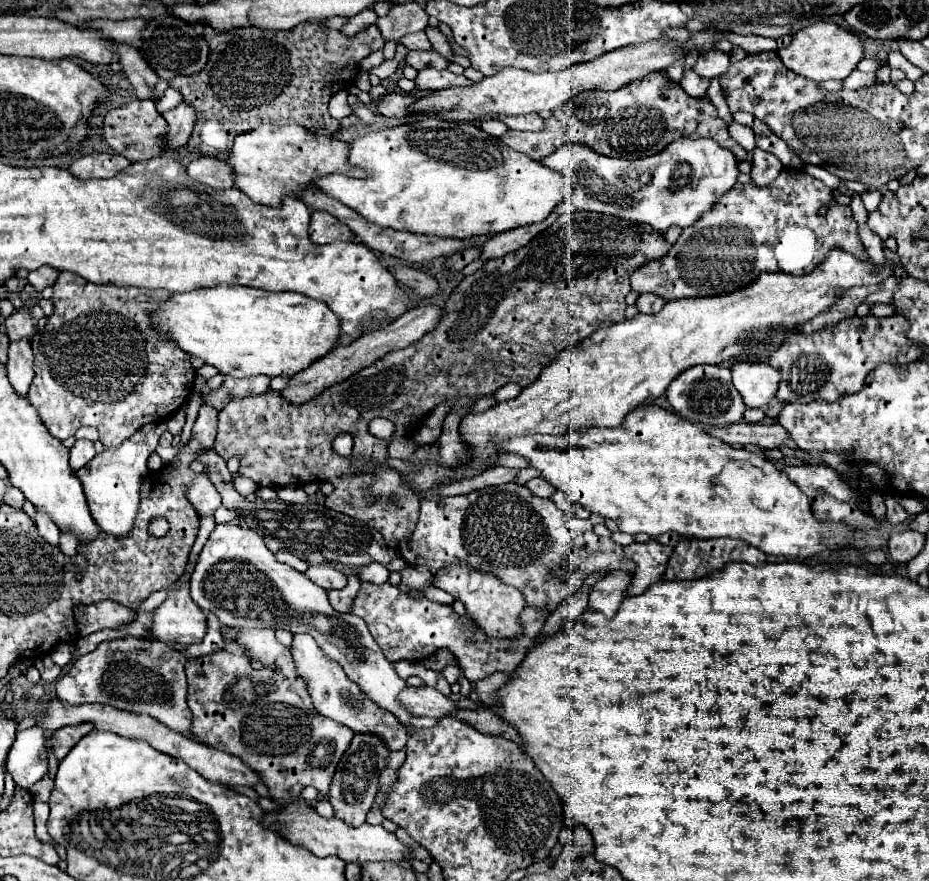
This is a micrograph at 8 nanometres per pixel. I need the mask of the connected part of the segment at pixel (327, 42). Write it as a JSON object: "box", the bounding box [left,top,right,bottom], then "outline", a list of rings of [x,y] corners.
{"box":[169,24,385,158],"outline":[[[203,24],[205,40],[211,48],[207,68],[199,74],[187,78],[179,76],[169,82],[171,88],[183,92],[183,102],[195,108],[197,122],[193,128],[193,136],[189,140],[189,148],[201,154],[213,154],[219,158],[223,150],[231,148],[231,138],[239,132],[253,130],[263,122],[271,124],[301,124],[315,134],[331,136],[339,128],[339,120],[333,120],[327,112],[327,104],[333,94],[339,90],[347,90],[355,84],[359,74],[359,64],[371,52],[383,48],[385,40],[379,28],[367,26],[353,36],[345,36],[341,30],[331,30],[325,24],[297,24],[293,30],[263,30],[257,26],[247,28],[231,28],[231,30],[215,30],[209,24]]]}

